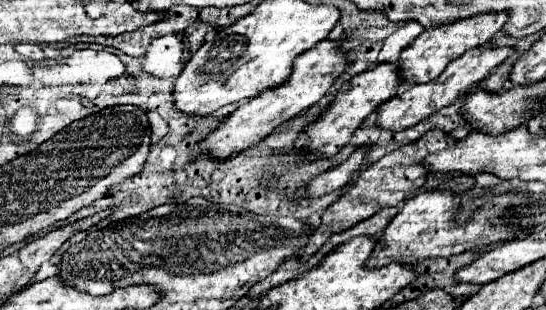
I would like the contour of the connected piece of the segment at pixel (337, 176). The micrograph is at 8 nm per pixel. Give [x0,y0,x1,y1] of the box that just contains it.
[307,148,367,198]

